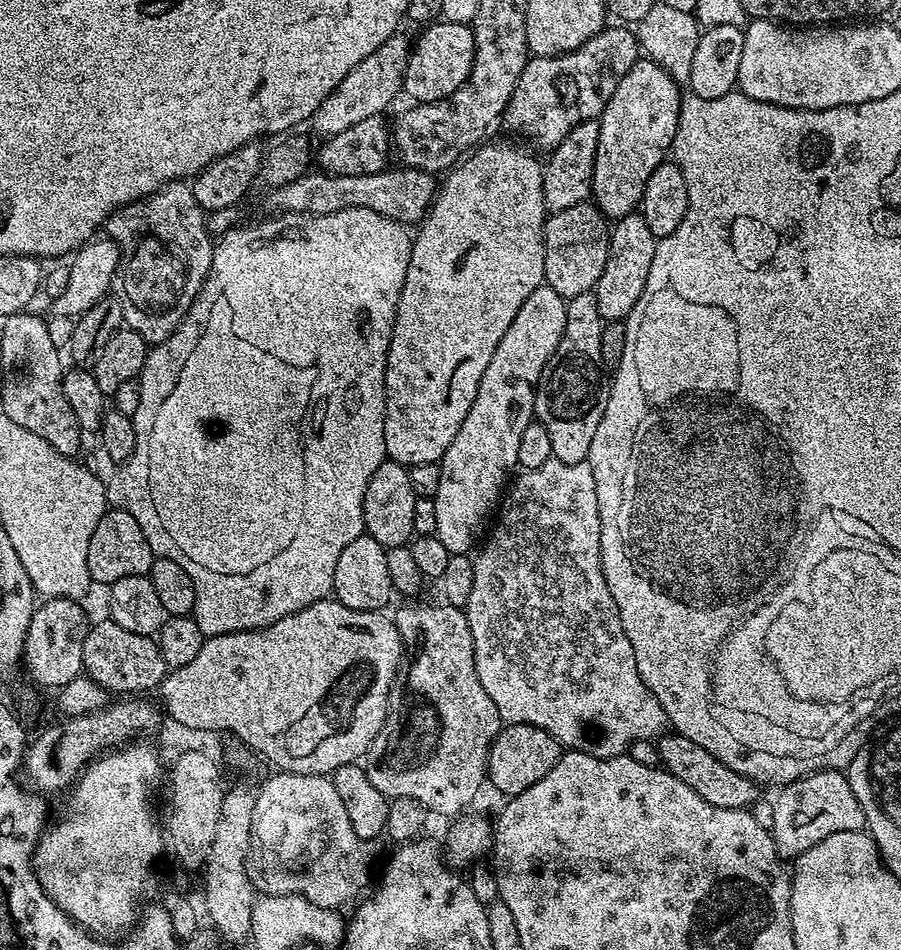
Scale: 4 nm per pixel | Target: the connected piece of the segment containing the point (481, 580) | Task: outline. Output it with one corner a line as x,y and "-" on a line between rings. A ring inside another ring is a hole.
553,458
542,462
542,466
521,471
515,480
503,497
502,507
498,512
500,521
497,522
496,529
489,534
485,544
483,541
479,545
472,560
473,585
466,611
470,622
470,638
474,638
474,666
478,670
478,682
482,682
482,687
486,690
486,694
490,694
494,706
498,706
498,714
505,725
538,726
549,732
565,749
585,752
594,758
623,756
633,744
643,740
656,740
669,727
670,721
658,697
648,688
646,682
642,682
642,674
638,674
638,662
634,662
634,646
630,646
630,638
626,638
622,630
622,618
618,614
618,606
614,606
610,586
606,586
600,553
602,530
598,514
598,490
594,486
592,468
586,462
571,464

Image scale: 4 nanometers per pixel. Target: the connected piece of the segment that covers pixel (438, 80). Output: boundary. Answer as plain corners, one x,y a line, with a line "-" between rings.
433,22
423,29
420,37
411,45
409,62
405,70
403,91
409,96
409,101
418,104
438,102
458,86
468,80
470,70
474,66
474,34
467,23
444,24

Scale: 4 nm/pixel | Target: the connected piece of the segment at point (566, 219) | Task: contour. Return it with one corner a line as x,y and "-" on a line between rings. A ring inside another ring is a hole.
589,201
551,213
545,219
543,230
545,283
567,300
593,291
606,266
609,231
604,214

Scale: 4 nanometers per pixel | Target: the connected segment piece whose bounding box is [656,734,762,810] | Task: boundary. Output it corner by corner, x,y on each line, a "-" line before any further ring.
679,734
668,735
661,735
656,740
656,749
664,771
674,774
674,778
678,778
678,782
686,782
686,786
690,786
690,790
694,790
694,794
706,798
706,802
710,802
710,806
748,810
761,799
761,785
738,774
738,770
730,770
730,766
726,766
726,762
718,762
718,758
714,758
714,754
710,754
710,750
698,746
698,742
690,742
690,738

